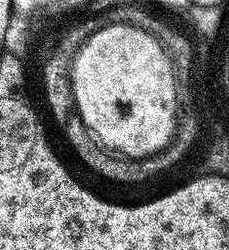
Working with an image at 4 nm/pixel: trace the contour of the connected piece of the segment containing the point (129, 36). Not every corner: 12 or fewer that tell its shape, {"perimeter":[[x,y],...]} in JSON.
{"perimeter":[[109,25],[77,48],[76,114],[126,159],[177,127],[176,73],[156,34]]}

